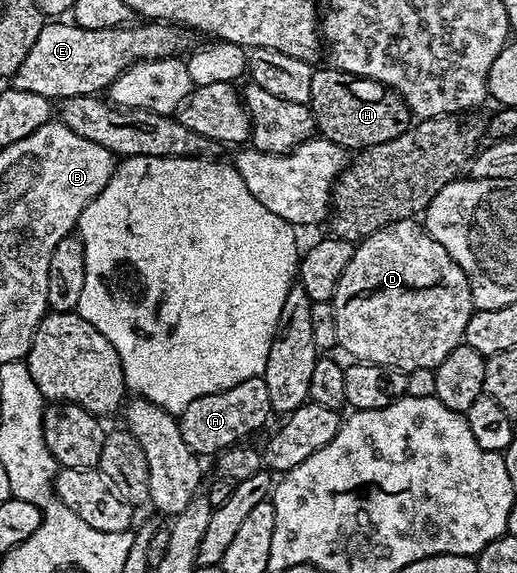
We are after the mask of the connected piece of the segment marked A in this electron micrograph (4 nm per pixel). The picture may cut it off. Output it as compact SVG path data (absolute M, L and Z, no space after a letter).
M264 376L252 377L235 387L227 387L187 403L187 407L179 414L183 443L187 443L187 447L191 447L191 451L198 455L219 454L232 445L244 442L248 433L263 428L272 413L271 395L267 395Z

